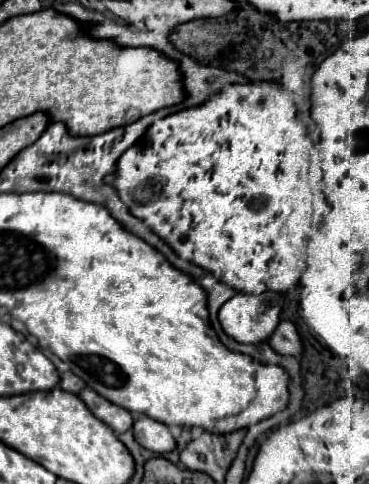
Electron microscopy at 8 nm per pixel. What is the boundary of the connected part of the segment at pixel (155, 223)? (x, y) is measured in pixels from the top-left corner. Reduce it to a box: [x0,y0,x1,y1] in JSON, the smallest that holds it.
[105,83,313,295]

